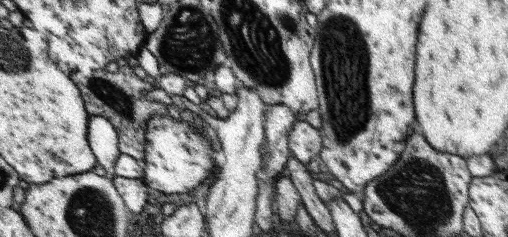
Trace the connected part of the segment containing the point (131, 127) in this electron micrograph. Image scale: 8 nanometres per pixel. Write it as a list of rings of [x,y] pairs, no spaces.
[[[130,66],[119,68],[116,73],[107,70],[75,72],[73,78],[77,78],[77,84],[81,86],[85,94],[89,112],[92,115],[108,118],[117,127],[121,137],[122,151],[139,160],[146,160],[150,120],[154,114],[169,114],[168,104],[151,100],[146,95],[147,91],[157,86],[150,87],[150,84],[145,79],[139,78]]]

